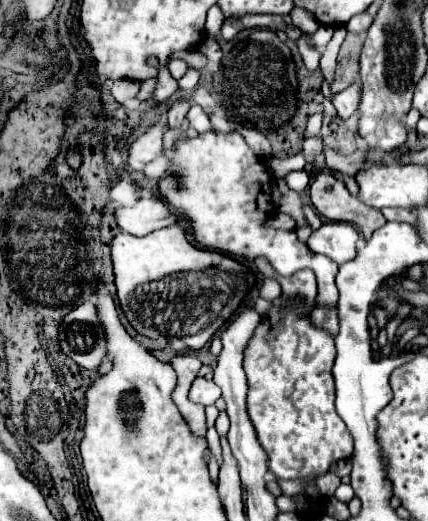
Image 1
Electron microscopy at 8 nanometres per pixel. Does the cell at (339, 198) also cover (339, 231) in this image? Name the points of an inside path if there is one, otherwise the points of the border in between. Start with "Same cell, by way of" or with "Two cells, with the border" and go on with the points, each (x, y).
Two cells, with the border (328, 221), (347, 222), (348, 224), (352, 224), (352, 226), (355, 226), (357, 228), (357, 231), (359, 231), (361, 240)

